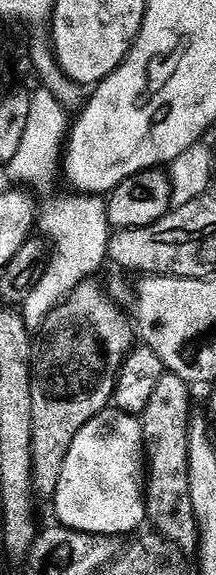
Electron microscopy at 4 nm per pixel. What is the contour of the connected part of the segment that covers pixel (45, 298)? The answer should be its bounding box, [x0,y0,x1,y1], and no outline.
[23,194,111,330]

